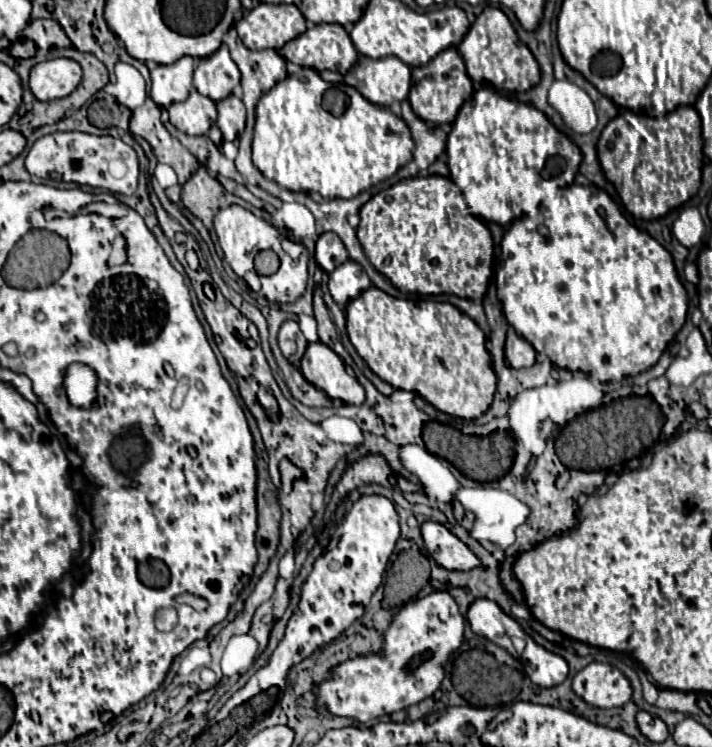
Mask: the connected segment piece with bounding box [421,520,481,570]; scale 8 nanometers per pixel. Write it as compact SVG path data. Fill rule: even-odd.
M423 522L421 534L425 540L427 552L433 560L447 570L471 570L481 564L481 560L463 544L451 530L439 522Z

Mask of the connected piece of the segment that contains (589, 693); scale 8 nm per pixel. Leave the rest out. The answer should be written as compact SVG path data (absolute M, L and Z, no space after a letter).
M591 662L573 678L573 690L597 708L615 708L631 700L633 688L627 676L603 662Z

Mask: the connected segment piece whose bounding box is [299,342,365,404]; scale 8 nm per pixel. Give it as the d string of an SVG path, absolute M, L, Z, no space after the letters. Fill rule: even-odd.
M311 342L299 362L301 374L315 388L323 390L329 398L339 398L347 404L363 404L365 390L357 378L349 376L343 360L323 342Z

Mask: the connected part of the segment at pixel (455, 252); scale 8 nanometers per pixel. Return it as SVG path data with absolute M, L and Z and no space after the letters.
M413 176L413 178L405 178L401 182L397 182L395 186L391 186L389 190L381 190L379 194L375 194L363 208L361 208L361 222L357 226L357 238L367 254L367 258L371 260L371 264L385 276L389 278L389 282L399 288L401 292L417 292L417 294L455 294L455 296L463 296L463 298L483 298L485 290L487 290L487 280L492 275L491 260L493 260L493 240L491 240L491 232L485 226L483 220L479 220L477 216L473 216L465 204L463 194L459 192L459 188L455 186L453 180L445 178L445 176Z

